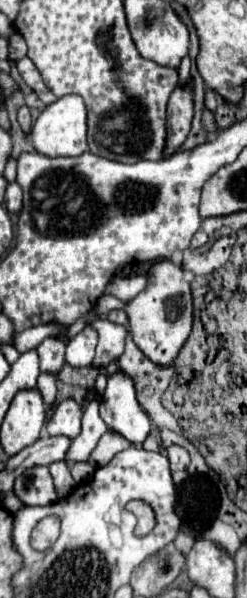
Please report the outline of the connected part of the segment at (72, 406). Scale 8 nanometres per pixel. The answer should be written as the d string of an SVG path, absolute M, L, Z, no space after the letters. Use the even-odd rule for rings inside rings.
M65 400L53 408L53 416L47 420L45 428L51 436L75 438L81 432L81 404L75 400Z

